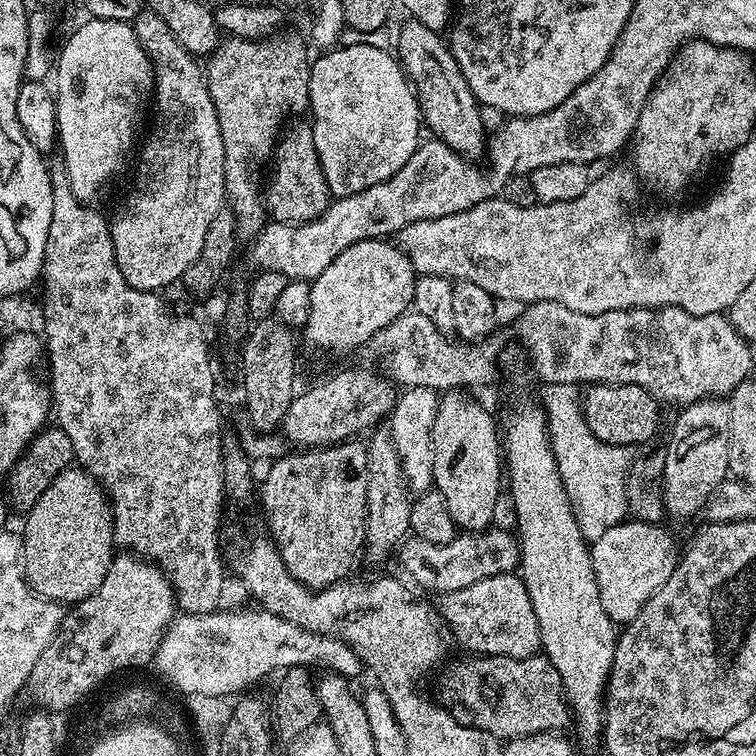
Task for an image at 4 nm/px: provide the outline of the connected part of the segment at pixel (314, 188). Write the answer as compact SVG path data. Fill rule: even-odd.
M311 123L291 124L276 141L272 177L266 180L263 193L267 215L277 224L305 224L321 216L330 203L326 174L322 174L322 162L318 162Z

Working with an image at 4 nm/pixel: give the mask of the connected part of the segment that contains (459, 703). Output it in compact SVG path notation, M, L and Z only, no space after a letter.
M537 654L530 658L506 658L505 656L480 656L456 660L452 665L439 669L440 677L436 680L434 696L460 724L471 724L473 728L490 733L501 742L517 740L539 732L560 732L572 724L572 713L558 678L558 670L548 661L547 656Z

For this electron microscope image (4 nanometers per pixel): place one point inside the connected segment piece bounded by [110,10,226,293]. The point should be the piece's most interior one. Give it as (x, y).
(159, 230)

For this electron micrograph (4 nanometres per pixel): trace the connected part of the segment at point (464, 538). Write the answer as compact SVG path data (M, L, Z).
M489 527L482 532L464 532L445 544L426 542L412 536L399 545L400 564L412 575L413 585L421 584L437 594L474 586L474 582L482 582L482 578L494 578L494 574L516 572L520 566L520 541L511 531L503 532L496 527Z

